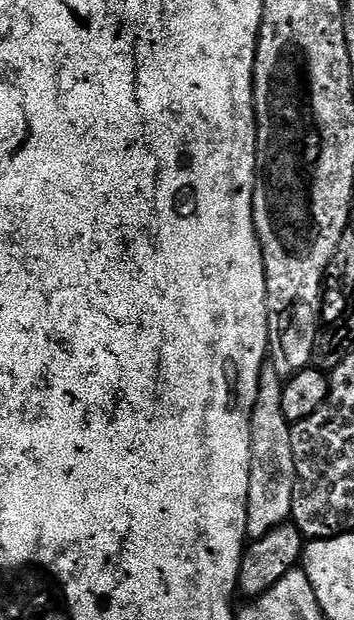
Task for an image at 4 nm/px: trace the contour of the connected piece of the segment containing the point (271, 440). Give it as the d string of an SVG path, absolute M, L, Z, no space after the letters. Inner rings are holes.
M270 362L264 363L259 375L257 402L253 406L253 418L251 419L251 465L249 466L249 502L247 503L247 535L251 540L260 540L265 534L269 534L269 530L291 520L295 459L293 458L291 425L287 423L285 410L281 410L284 383L284 377L277 374L275 367Z

